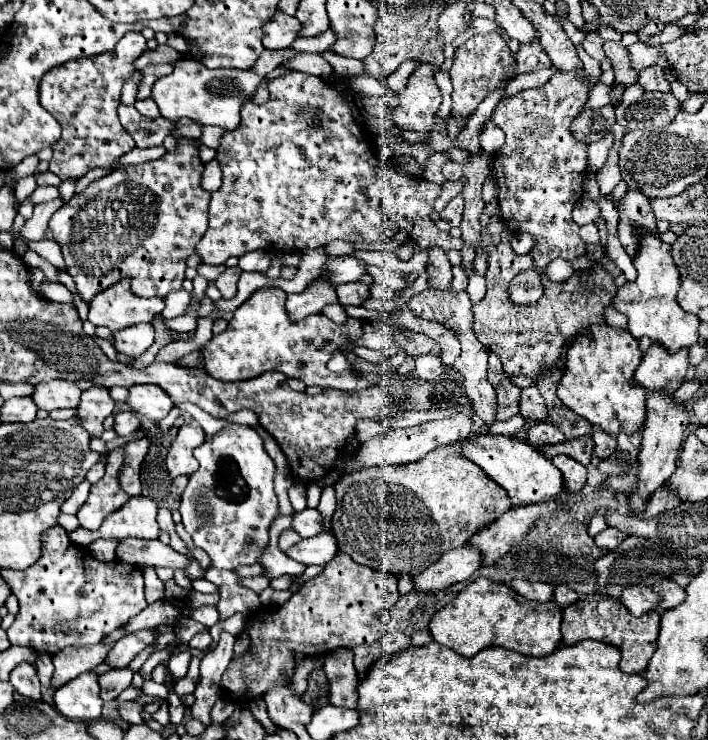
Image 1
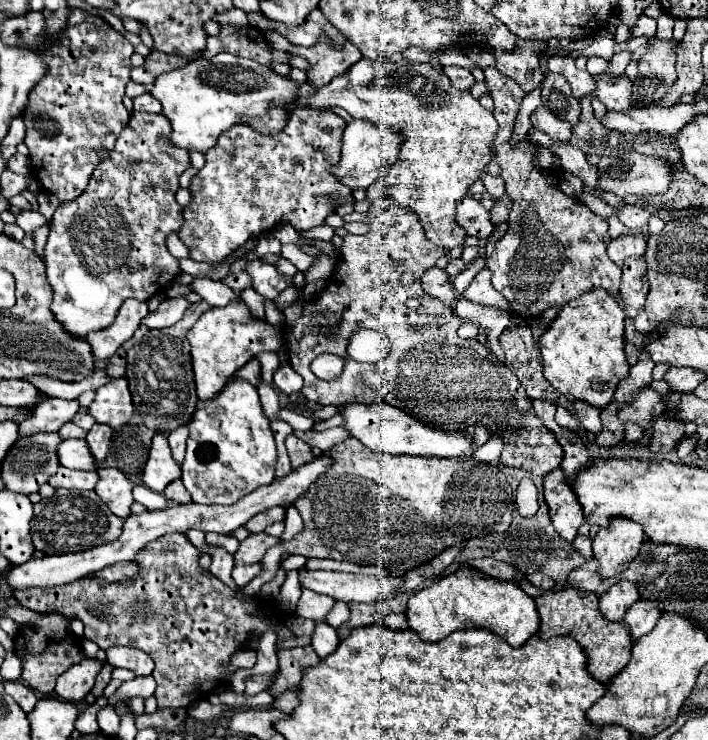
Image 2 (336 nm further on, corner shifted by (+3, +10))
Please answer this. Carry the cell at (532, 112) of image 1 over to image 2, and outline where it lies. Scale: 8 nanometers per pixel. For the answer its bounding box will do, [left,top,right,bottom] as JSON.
[484,67,622,319]

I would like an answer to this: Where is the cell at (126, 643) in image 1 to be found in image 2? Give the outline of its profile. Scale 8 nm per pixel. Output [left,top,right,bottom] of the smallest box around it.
[54,659,102,703]

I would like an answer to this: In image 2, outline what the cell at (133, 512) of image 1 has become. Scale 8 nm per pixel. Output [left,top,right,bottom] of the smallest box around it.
[94,467,134,519]

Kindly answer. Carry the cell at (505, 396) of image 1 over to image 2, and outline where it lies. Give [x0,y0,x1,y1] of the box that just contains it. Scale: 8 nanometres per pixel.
[467,426,490,447]

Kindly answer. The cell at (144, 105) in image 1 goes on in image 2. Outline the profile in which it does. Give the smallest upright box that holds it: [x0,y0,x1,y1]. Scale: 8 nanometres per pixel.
[132,93,162,113]

